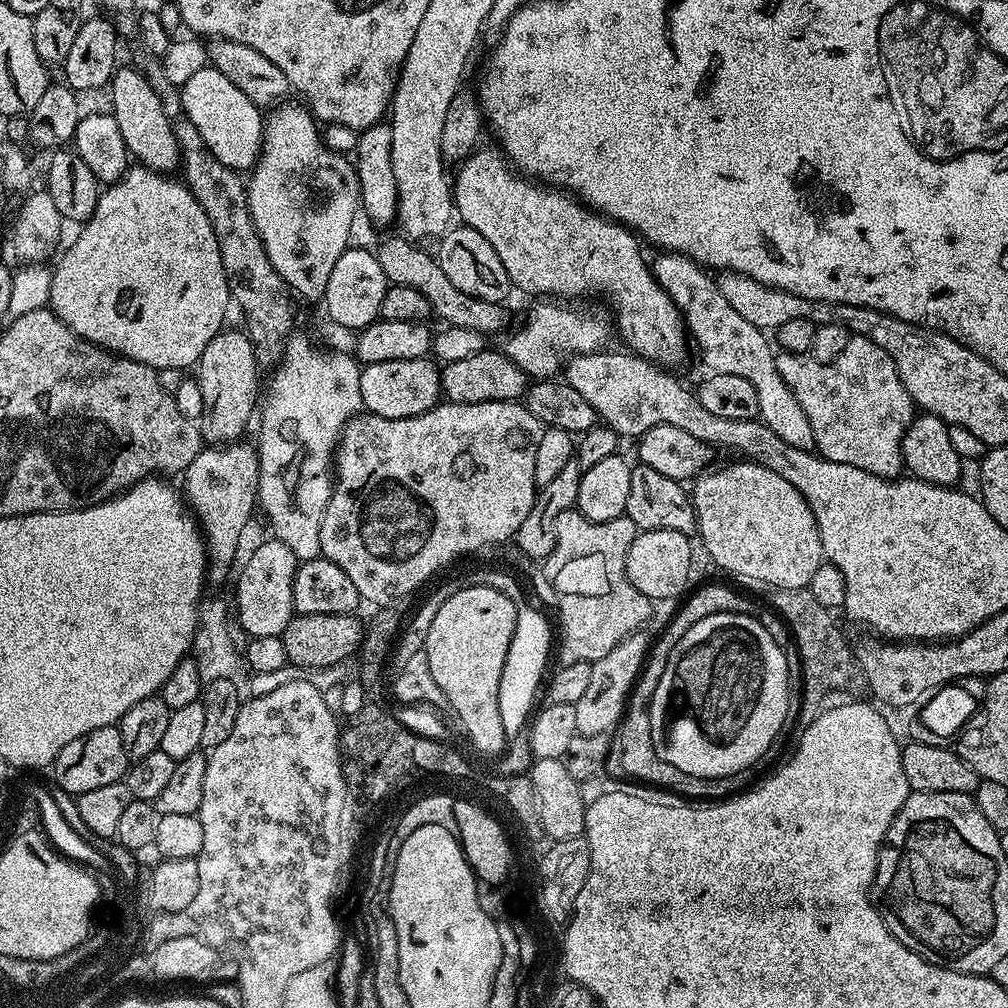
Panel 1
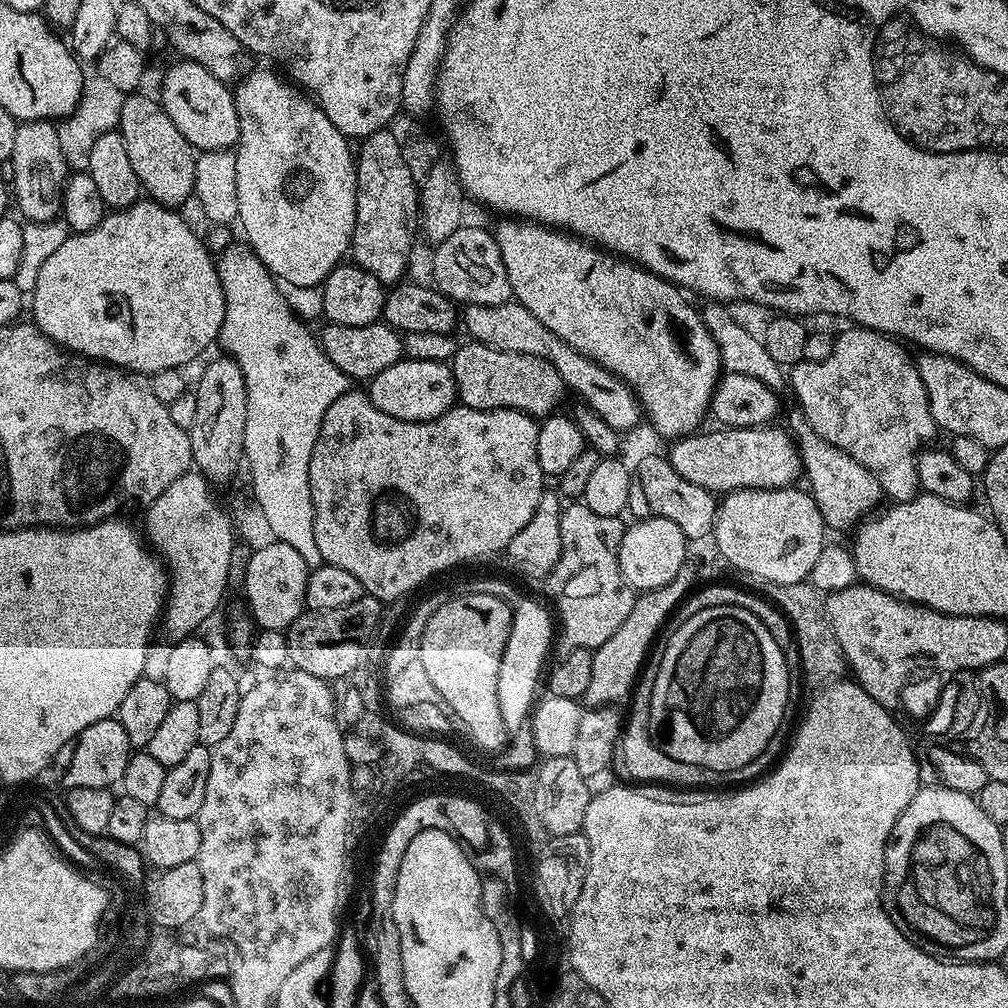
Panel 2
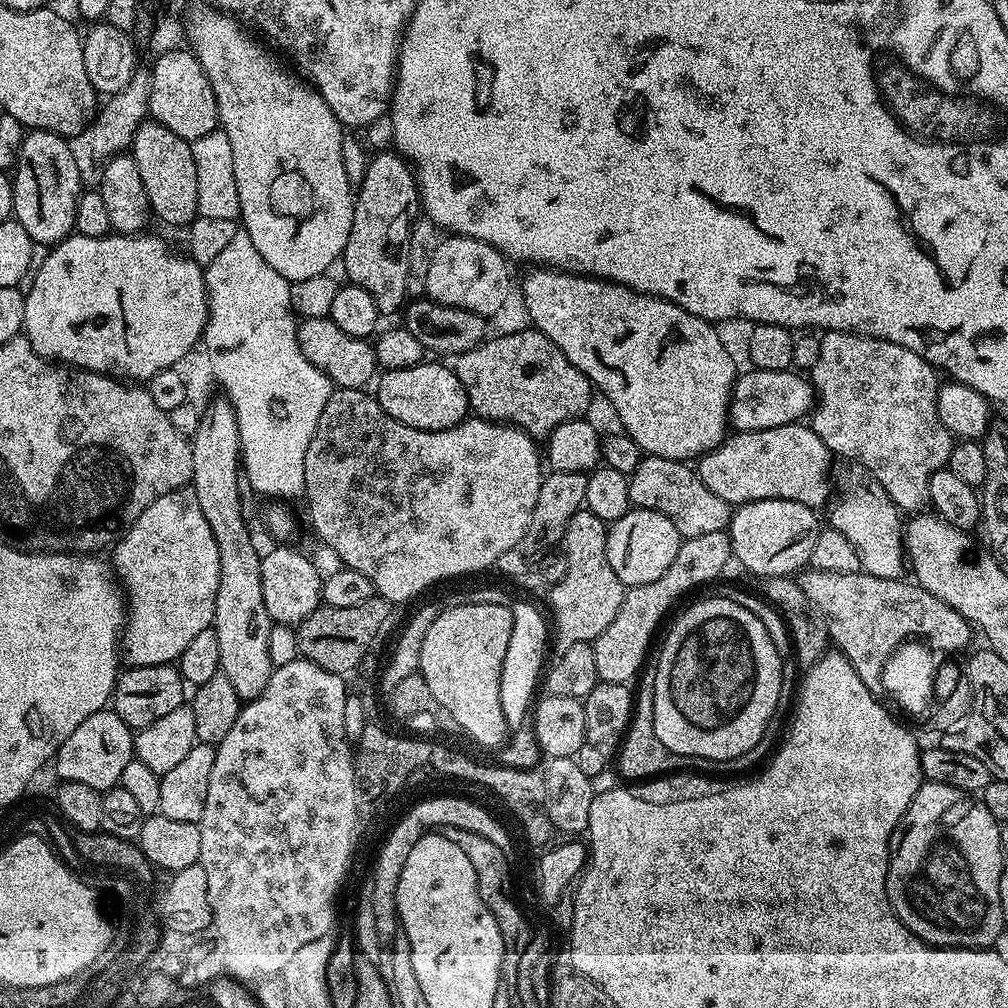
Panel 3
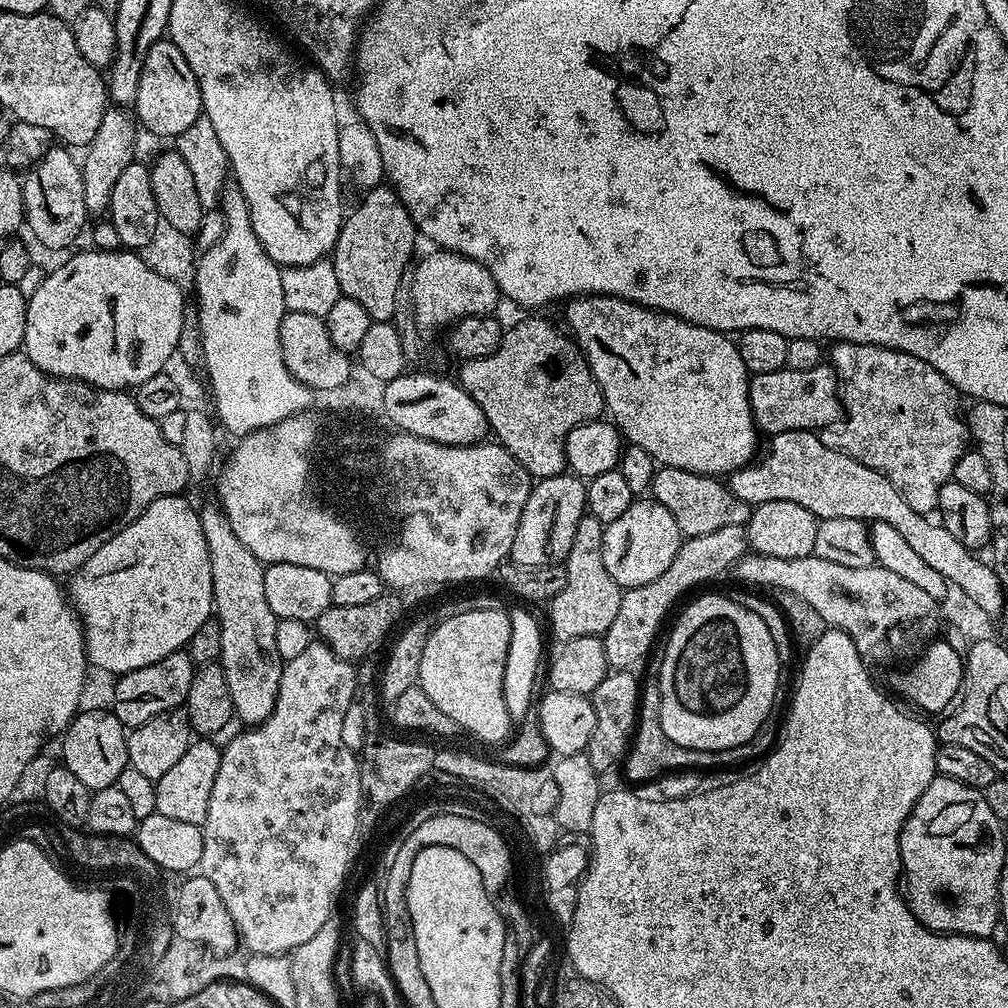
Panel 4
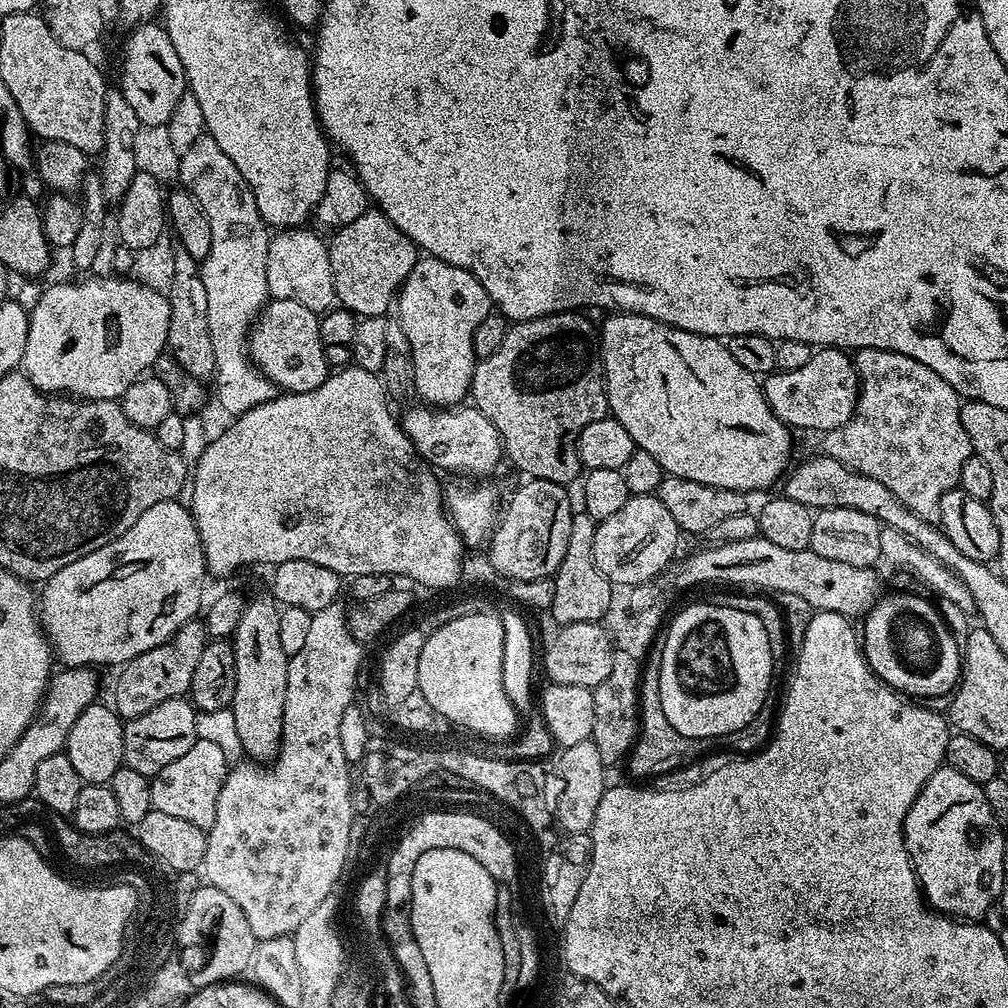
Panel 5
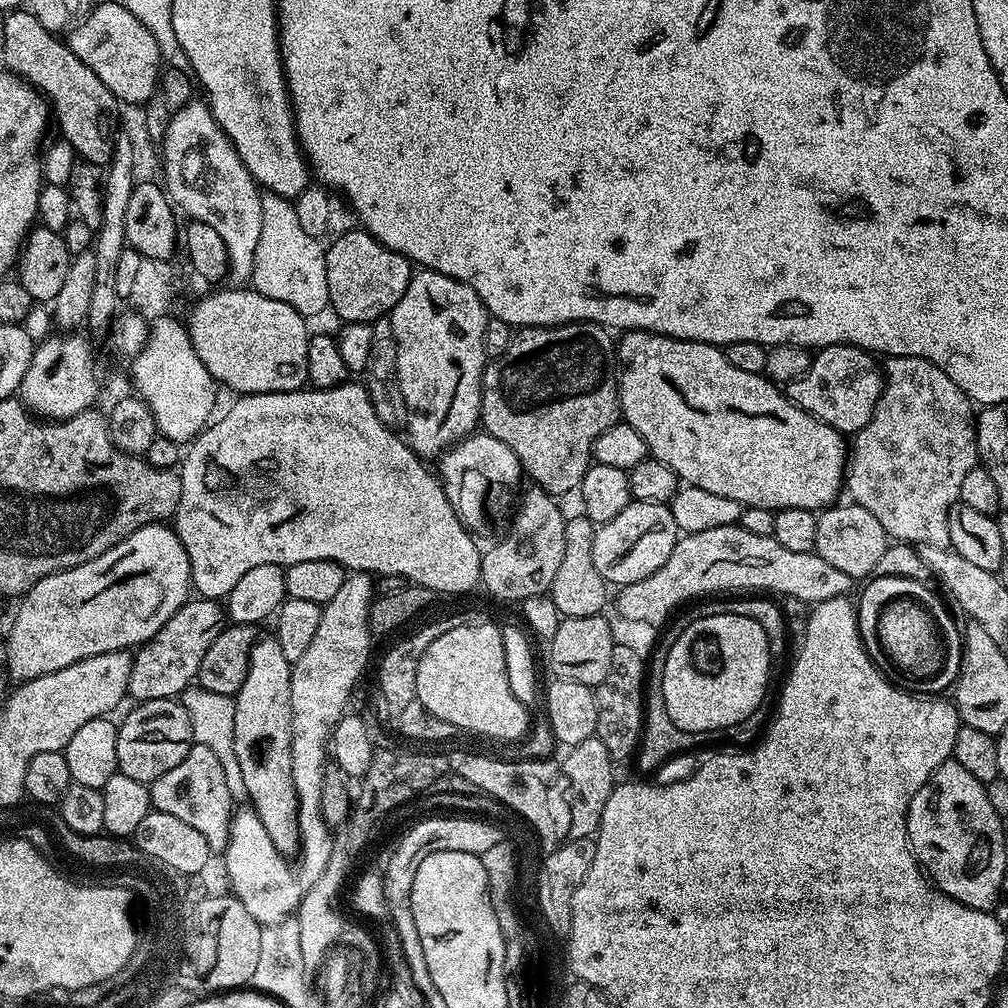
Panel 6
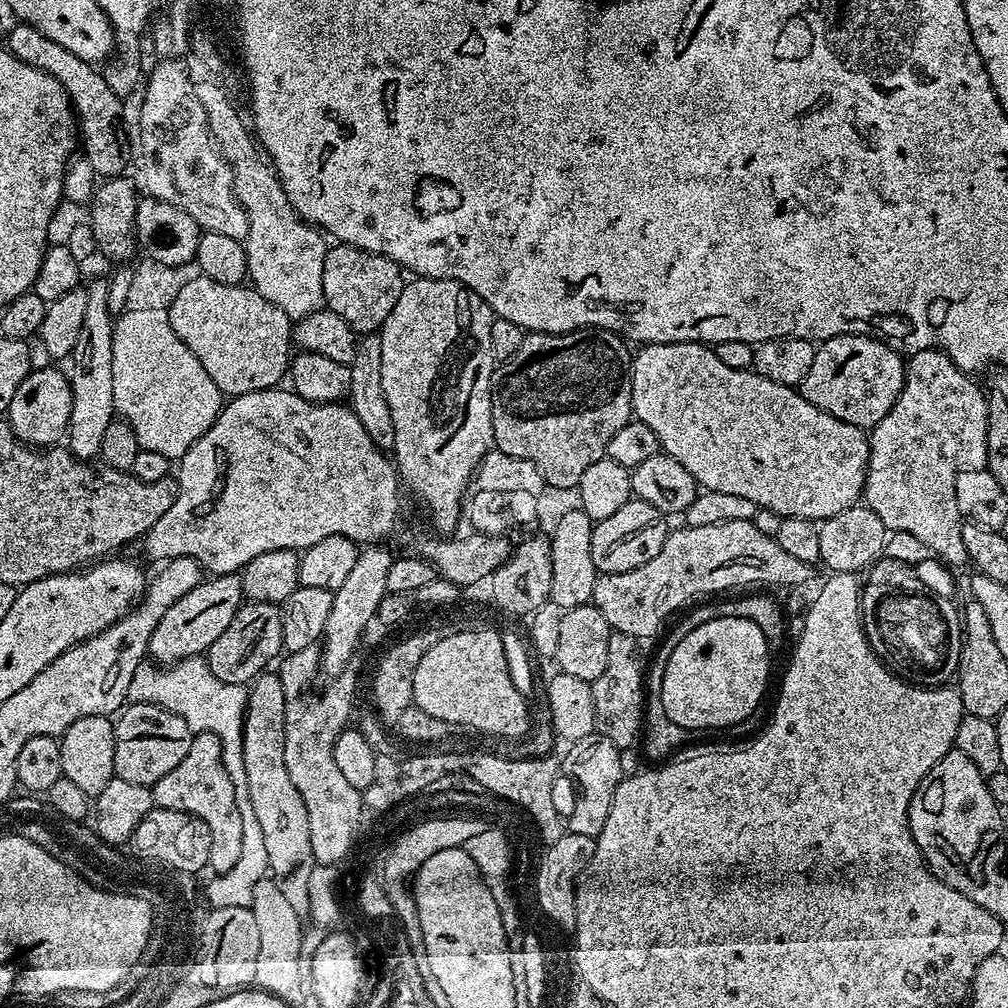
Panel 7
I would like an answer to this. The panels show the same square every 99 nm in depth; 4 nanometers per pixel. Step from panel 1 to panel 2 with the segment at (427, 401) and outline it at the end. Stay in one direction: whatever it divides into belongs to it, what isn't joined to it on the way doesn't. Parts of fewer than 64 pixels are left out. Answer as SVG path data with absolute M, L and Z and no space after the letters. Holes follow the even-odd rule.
M407 358L390 366L390 370L382 370L382 374L378 374L367 385L366 391L374 406L378 406L378 410L410 422L437 420L439 416L450 411L458 400L452 369L447 363Z

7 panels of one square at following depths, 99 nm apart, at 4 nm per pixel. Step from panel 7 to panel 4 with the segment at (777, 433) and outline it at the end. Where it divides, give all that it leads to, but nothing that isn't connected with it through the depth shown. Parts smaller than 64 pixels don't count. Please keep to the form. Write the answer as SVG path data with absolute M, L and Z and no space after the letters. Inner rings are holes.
M577 296L569 299L563 308L565 320L563 323L576 345L580 347L581 352L588 357L590 370L604 395L604 407L607 415L614 421L620 430L621 437L628 444L642 446L642 450L646 450L656 459L657 465L678 470L690 470L694 474L702 474L703 476L724 478L742 465L752 463L758 452L758 447L756 448L758 429L748 401L750 374L742 362L742 354L735 339L729 338L725 333L710 330L706 326L686 322L682 318L670 315L669 312L659 312L657 308L643 308L641 304L635 304L617 296Z

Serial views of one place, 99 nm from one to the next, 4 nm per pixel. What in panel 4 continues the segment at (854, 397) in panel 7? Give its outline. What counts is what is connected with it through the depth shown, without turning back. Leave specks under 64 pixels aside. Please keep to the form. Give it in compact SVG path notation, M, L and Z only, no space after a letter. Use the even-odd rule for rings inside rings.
M821 362L814 370L786 367L780 372L752 376L748 382L748 401L757 429L773 437L786 430L819 430L837 423L842 416L840 390L836 369Z

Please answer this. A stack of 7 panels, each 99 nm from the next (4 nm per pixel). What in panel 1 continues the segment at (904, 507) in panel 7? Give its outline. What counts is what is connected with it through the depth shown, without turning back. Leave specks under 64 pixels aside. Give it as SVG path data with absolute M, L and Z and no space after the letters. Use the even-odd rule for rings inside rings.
M853 335L846 342L846 350L829 364L818 362L811 354L781 351L776 365L778 374L782 374L790 390L794 390L794 398L798 398L798 405L802 406L810 422L815 451L825 460L861 468L883 480L895 480L905 471L902 442L914 419L914 405L906 386L902 386L902 378L890 354L886 354L882 346L867 336Z

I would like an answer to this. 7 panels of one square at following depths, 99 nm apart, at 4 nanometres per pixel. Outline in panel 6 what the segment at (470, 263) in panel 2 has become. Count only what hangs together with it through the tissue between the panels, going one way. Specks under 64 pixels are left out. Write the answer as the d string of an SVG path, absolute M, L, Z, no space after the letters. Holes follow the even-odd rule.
M427 270L413 271L410 286L406 286L406 294L402 294L402 298L392 308L390 334L398 346L396 384L400 387L408 411L406 439L417 456L439 457L452 445L477 431L481 423L480 393L486 367L484 335L489 319L488 309L470 285L441 272Z

